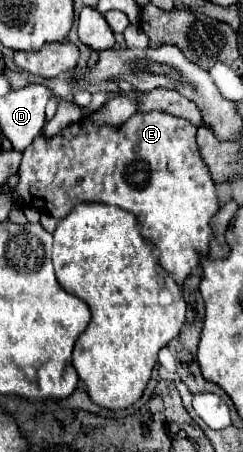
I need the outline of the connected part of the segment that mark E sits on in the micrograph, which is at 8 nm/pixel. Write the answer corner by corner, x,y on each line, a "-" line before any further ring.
159,111
135,113
117,129
81,119
61,129
55,137
39,135
31,147
23,151
17,193
25,205
31,205
41,213
47,211
55,219
63,219
77,203
85,201
115,205
133,213
143,225
143,235
159,247
163,269
171,273
177,285
183,285
193,269
201,265
201,259
209,257
209,239
213,237
211,219
221,209
209,167
199,155
195,133
197,127
187,119

